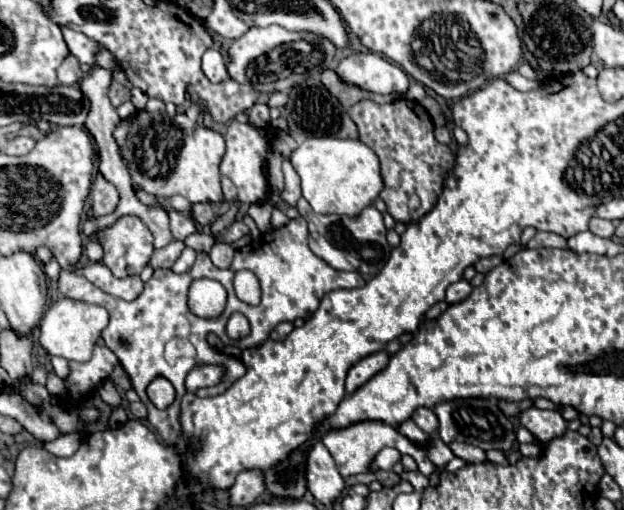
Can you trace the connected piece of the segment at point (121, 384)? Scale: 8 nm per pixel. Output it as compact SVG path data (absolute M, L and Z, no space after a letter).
M119 364L113 368L111 380L113 380L113 384L115 384L119 390L129 390L129 388L131 388L131 380L129 380L129 376L125 374L125 370L123 370Z

